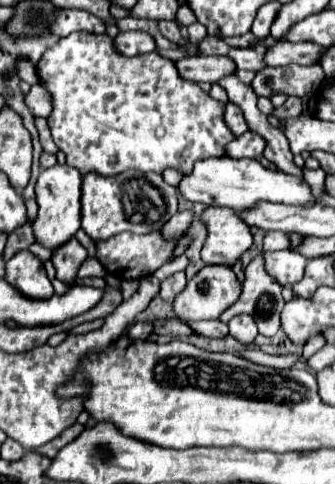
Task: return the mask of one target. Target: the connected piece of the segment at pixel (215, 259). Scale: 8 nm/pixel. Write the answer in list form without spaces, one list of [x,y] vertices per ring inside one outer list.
[[[208,206],[200,214],[200,222],[204,222],[208,230],[208,238],[202,248],[202,260],[206,264],[232,266],[252,244],[250,228],[236,210]]]

